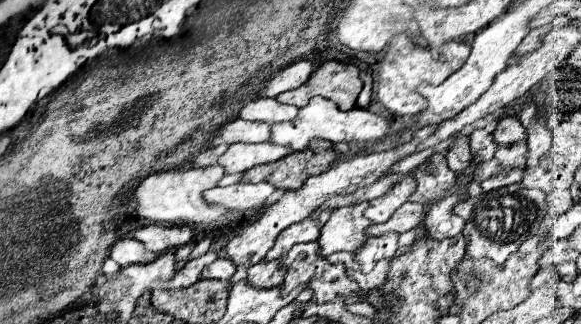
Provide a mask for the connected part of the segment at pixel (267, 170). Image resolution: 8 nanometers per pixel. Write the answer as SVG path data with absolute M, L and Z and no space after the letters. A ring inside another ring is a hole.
M311 141L311 147L285 155L283 159L259 167L251 167L251 171L243 173L245 183L271 183L277 189L299 189L307 177L319 175L331 167L331 163L337 159L337 153L333 151L331 143L327 141Z

